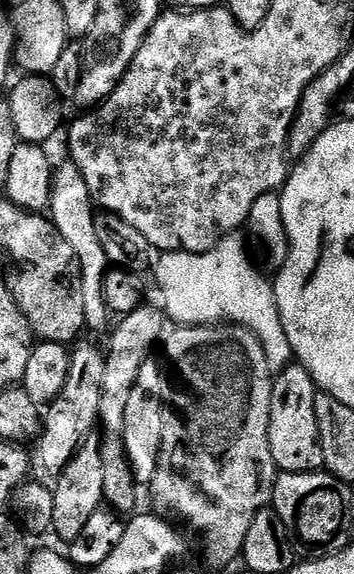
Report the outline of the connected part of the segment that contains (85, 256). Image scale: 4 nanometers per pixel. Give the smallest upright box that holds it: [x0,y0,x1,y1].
[48,160,112,331]

